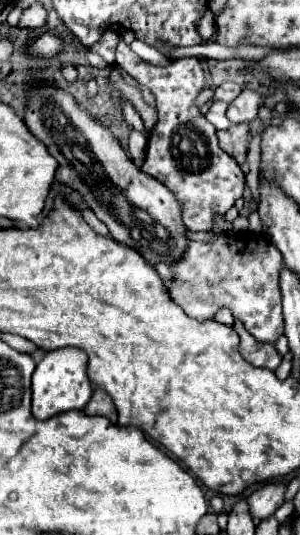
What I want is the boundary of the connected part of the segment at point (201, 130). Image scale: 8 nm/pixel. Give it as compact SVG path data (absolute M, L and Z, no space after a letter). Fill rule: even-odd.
M124 41L116 49L116 63L156 97L158 123L148 133L146 161L142 171L166 185L182 203L182 219L190 231L210 231L214 217L234 207L244 193L240 165L218 145L216 127L200 113L196 99L204 89L204 71L198 57L174 59L168 67L154 67L142 61Z

